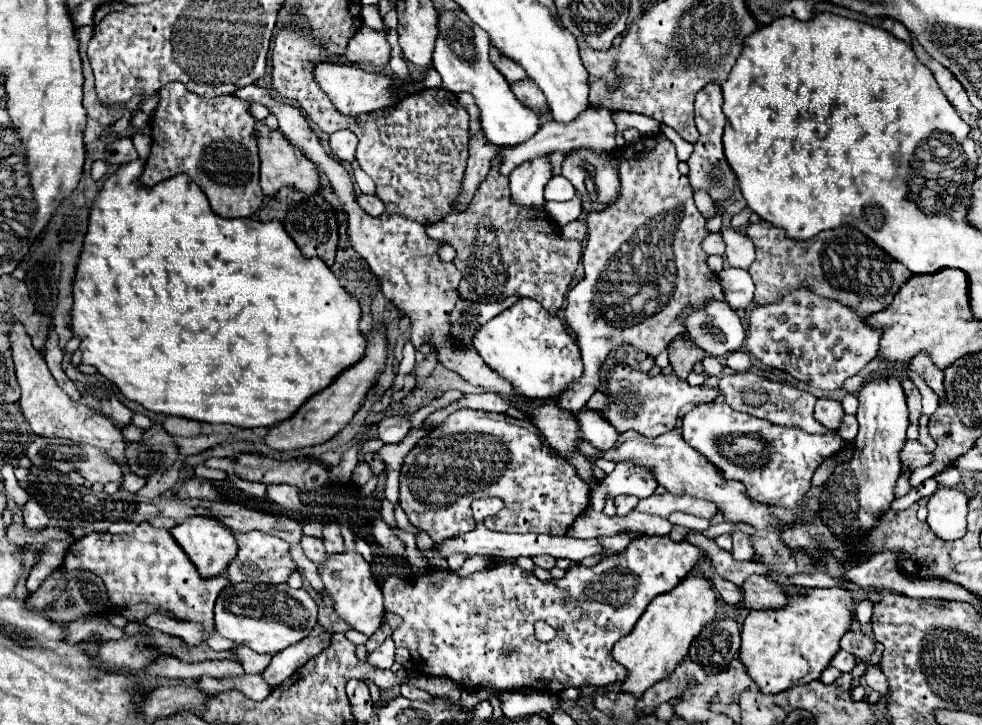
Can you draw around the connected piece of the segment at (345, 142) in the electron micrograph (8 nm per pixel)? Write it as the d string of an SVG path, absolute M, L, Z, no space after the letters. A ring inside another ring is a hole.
M336 131L330 135L330 147L336 159L352 163L356 159L356 145L358 139L352 131Z

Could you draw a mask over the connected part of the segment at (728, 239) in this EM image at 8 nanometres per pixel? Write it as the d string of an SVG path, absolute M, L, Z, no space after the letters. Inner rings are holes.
M722 229L720 231L726 243L726 259L730 267L748 269L754 259L754 245L746 233L740 233L736 229Z

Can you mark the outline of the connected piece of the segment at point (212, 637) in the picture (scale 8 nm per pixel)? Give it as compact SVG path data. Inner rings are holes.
M214 631L204 639L214 651L228 651L228 649L232 649L234 647L234 643L230 643L230 641L224 641L224 639L220 639Z

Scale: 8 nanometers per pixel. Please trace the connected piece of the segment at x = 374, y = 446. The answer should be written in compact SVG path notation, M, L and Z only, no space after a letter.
M371 439L368 441L365 441L362 445L361 449L358 451L357 457L359 460L359 464L365 462L365 455L367 452L377 452L383 447L383 441L381 439Z

